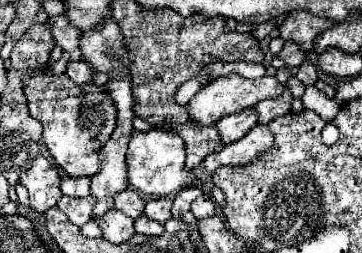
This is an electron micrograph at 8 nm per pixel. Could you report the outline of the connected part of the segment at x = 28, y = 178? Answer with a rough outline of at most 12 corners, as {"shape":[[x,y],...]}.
{"shape":[[43,155],[21,175],[29,207],[45,213],[61,199],[59,171]]}

